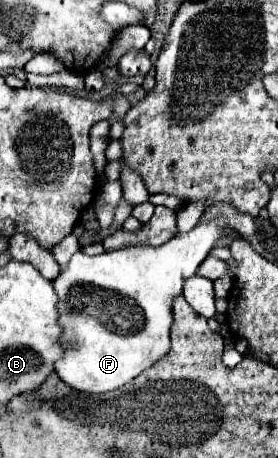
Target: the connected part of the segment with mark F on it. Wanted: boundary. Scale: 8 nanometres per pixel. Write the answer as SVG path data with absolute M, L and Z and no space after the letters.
M218 215L212 221L200 221L194 229L172 237L160 247L134 245L116 251L106 251L102 255L86 255L82 251L74 253L66 267L60 269L60 275L54 279L54 289L58 295L58 313L60 313L60 343L64 355L54 363L58 377L76 391L84 393L108 393L124 387L154 361L164 357L170 349L170 325L172 325L172 299L182 293L182 283L186 277L192 277L198 265L208 257L208 253L226 237L228 225L226 217Z

